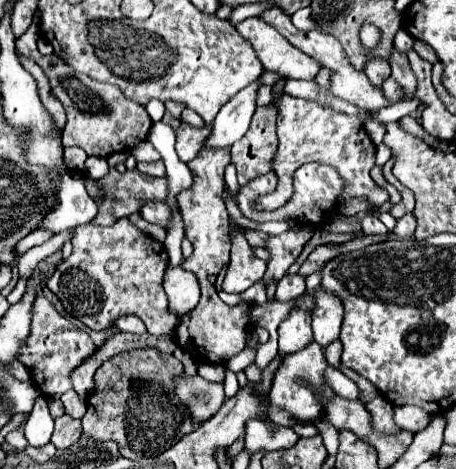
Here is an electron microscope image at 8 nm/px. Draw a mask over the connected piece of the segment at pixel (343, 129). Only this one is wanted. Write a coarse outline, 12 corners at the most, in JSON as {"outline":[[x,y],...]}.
{"outline":[[259,89],[277,107],[278,184],[255,199],[275,211],[301,165],[335,165],[343,197],[389,201],[369,171],[375,145],[355,115]]}

